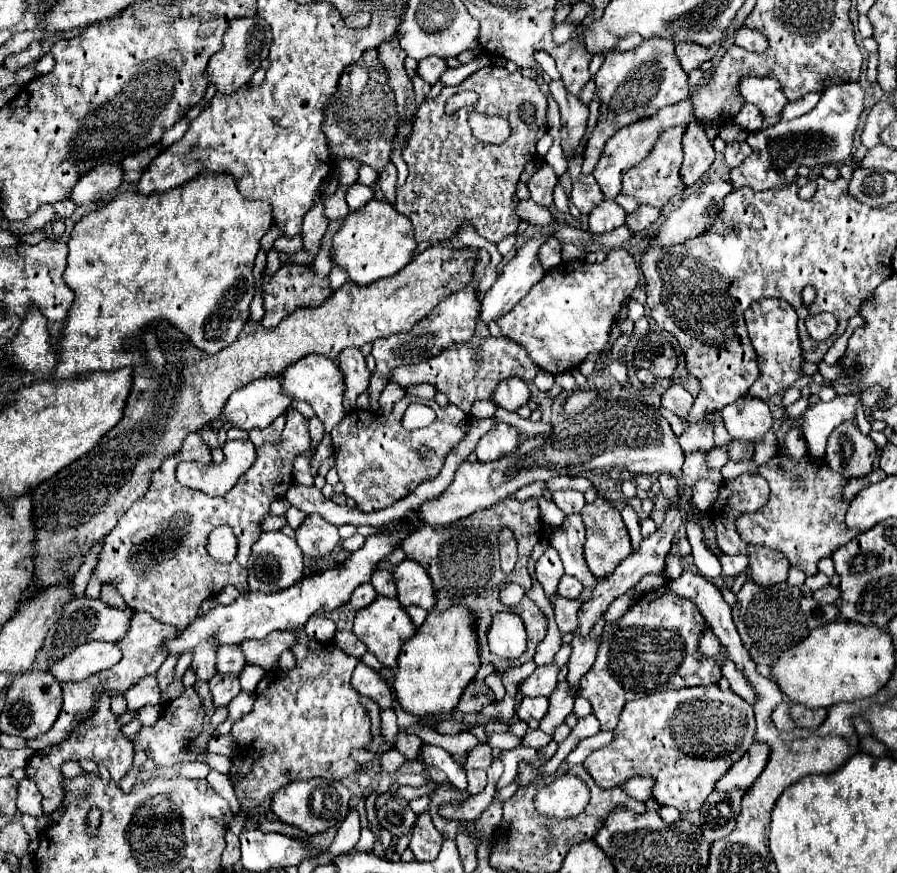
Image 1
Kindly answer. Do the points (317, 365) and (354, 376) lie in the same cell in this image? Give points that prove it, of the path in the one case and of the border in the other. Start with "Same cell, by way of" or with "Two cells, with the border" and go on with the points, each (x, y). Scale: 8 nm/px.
Two cells, with the border (337, 361), (337, 364), (339, 365), (339, 368), (341, 369), (344, 378), (345, 391), (343, 398), (343, 406), (345, 407), (345, 410), (348, 411)

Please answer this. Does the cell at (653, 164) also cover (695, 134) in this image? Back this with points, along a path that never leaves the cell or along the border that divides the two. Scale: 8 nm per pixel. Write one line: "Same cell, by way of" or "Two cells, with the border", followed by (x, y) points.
Two cells, with the border (686, 125), (686, 132), (682, 139), (684, 160), (680, 169), (681, 178), (683, 179), (683, 182), (686, 184), (686, 186)

